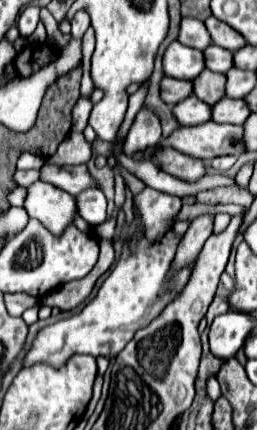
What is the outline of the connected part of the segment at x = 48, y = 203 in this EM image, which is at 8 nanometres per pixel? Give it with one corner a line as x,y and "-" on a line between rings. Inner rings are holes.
41,180
27,188
23,208
27,210
29,218
37,218
53,234
63,232
63,228
67,228
77,214
71,194

